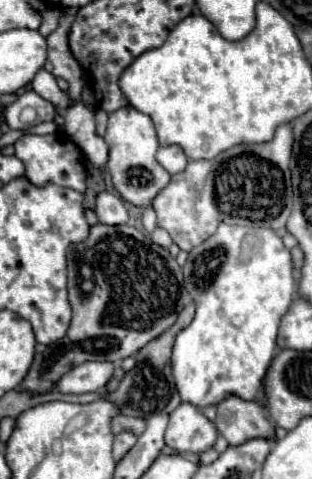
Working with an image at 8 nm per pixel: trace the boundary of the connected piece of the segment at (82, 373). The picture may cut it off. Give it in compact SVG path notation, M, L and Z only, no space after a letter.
M85 362L77 368L71 368L61 380L57 380L55 388L63 394L85 394L85 392L103 392L105 384L113 374L111 362Z

